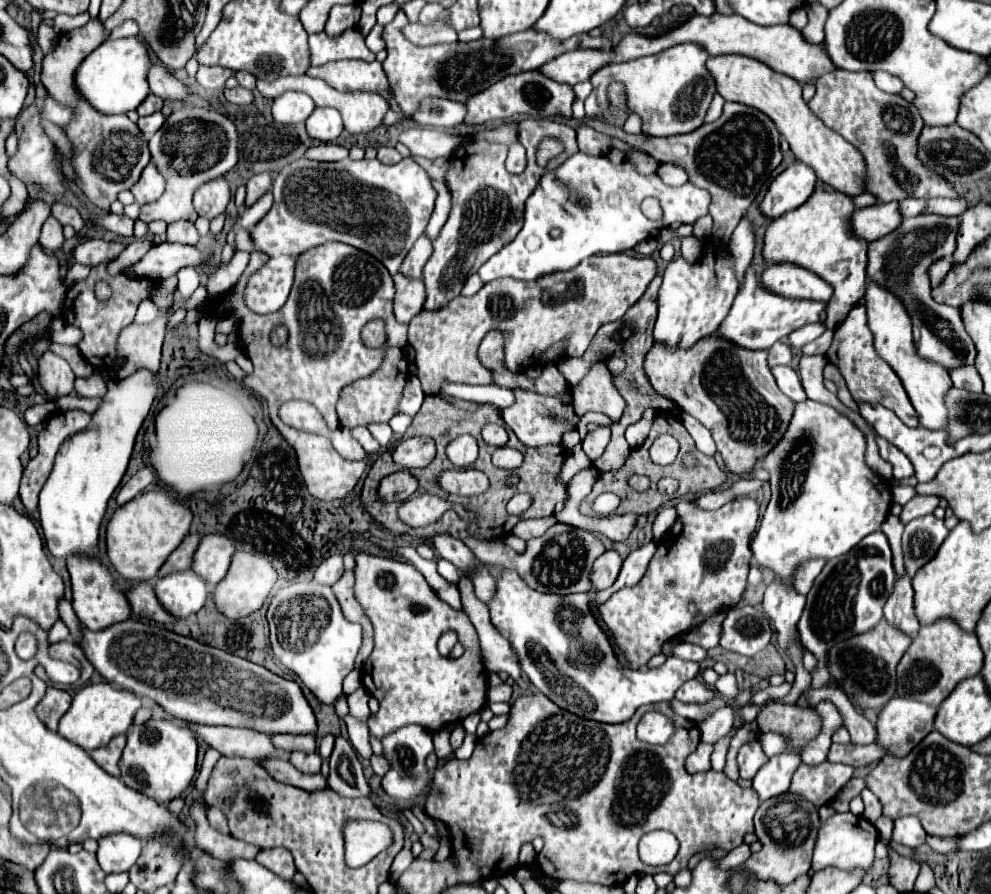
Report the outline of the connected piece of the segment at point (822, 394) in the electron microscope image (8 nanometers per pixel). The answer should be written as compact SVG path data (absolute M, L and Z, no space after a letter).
M803 356L801 364L799 364L799 374L803 380L803 388L807 392L807 398L823 402L833 406L835 410L843 412L845 416L851 412L851 408L847 408L835 394L831 394L825 386L823 386L823 368L827 364L825 356Z

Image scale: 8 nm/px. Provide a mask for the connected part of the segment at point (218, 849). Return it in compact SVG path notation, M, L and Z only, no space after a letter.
M203 798L195 800L191 804L189 812L191 812L191 818L195 820L193 840L203 852L207 852L207 854L211 854L211 856L215 856L215 858L219 858L223 862L231 862L231 860L237 860L237 858L253 860L255 854L259 852L259 848L253 846L253 844L247 844L247 842L237 840L231 835L224 835L217 832L217 830L213 830L209 826L209 822L207 822L207 816L205 816Z

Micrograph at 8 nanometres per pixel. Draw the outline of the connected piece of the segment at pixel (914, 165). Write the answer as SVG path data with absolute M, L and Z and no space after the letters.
M837 68L823 74L815 86L817 92L811 98L811 112L863 154L867 166L865 190L873 194L877 202L883 204L891 200L899 202L903 198L925 198L925 194L955 198L951 182L925 164L919 164L917 140L923 130L923 120L911 102L879 90L869 72Z

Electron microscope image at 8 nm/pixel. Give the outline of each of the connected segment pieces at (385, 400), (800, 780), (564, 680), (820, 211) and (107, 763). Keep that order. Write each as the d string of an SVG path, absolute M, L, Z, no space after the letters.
M399 347L389 348L385 352L383 364L369 378L359 378L341 390L337 400L337 414L341 426L355 428L355 426L367 426L371 422L389 422L395 414L395 406L399 402L407 376L409 370L407 370L407 360L403 356L403 350L399 350Z
M817 764L817 766L799 766L791 778L791 792L801 794L811 800L815 806L825 806L831 802L837 792L851 780L853 768L845 764Z
M501 572L501 576L497 578L497 596L489 604L491 622L513 644L515 652L519 654L521 668L531 680L531 684L537 690L541 690L549 700L553 700L557 706L587 720L605 722L605 724L621 724L629 720L635 714L635 710L643 704L673 700L675 692L687 680L697 678L697 674L701 672L699 662L685 662L685 660L673 662L673 658L667 658L663 666L657 666L647 672L619 666L611 650L611 642L607 634L599 628L595 616L589 610L589 602L591 602L591 594L555 596L555 594L535 592L515 572Z
M817 188L803 206L775 218L767 226L763 238L761 254L767 264L789 262L817 274L819 278L823 278L833 286L833 296L827 302L827 320L825 320L825 326L829 330L835 330L849 314L849 310L855 306L855 302L865 294L867 242L851 234L849 220L853 210L855 206L849 196L837 190Z
M119 734L115 736L105 748L99 748L99 750L93 750L91 752L91 758L105 770L109 772L111 776L119 776L119 758L121 758L121 750L125 748L125 734Z

